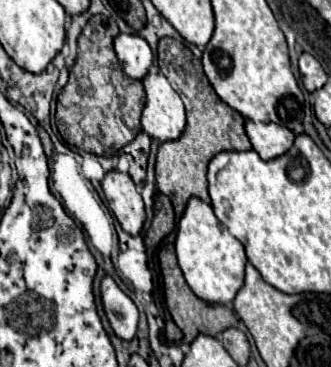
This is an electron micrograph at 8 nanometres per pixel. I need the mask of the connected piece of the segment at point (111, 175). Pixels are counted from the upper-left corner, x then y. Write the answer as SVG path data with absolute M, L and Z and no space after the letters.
M118 170L108 172L102 182L102 190L108 200L108 210L116 216L122 230L130 236L138 236L146 222L146 210L130 174Z

